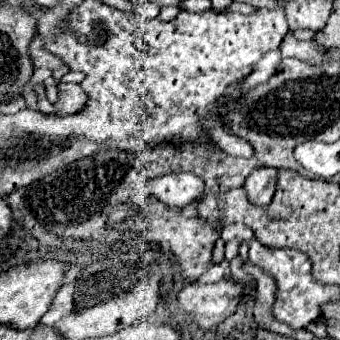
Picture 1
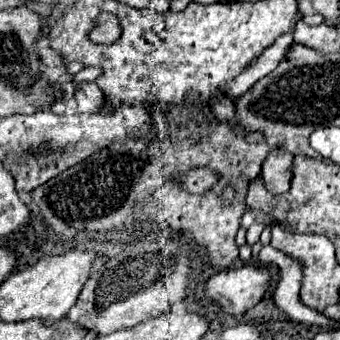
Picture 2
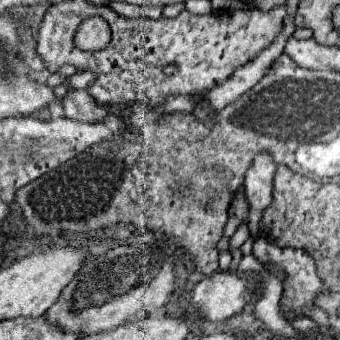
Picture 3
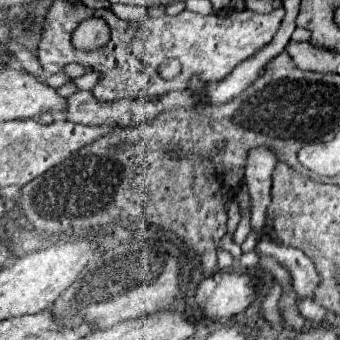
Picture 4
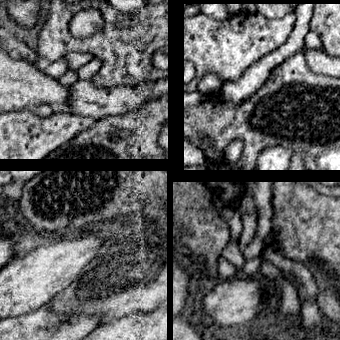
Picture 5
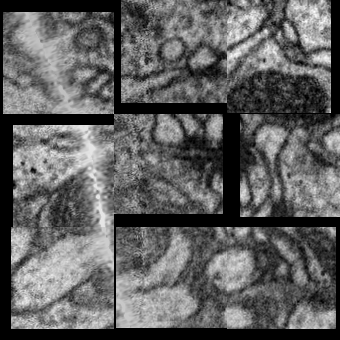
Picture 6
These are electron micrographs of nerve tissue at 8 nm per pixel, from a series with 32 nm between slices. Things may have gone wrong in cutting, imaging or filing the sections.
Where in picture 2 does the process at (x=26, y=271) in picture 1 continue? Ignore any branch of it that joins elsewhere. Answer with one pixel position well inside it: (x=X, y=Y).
(x=47, y=291)

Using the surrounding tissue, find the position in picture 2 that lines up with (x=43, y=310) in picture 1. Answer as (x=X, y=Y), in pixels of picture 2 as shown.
(x=66, y=307)

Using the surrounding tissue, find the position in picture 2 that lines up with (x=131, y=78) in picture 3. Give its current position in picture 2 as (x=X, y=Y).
(x=144, y=72)

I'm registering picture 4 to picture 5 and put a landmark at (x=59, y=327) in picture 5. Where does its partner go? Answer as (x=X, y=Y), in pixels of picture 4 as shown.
(x=62, y=326)

